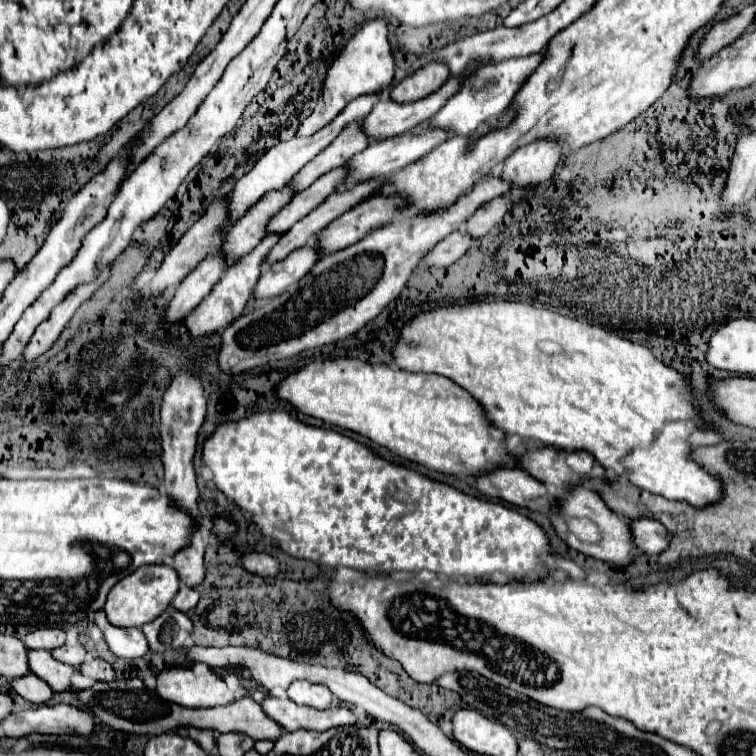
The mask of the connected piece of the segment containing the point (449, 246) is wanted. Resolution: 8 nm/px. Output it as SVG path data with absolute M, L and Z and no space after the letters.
M457 229L455 233L451 233L449 237L445 237L443 241L439 241L435 245L435 249L425 259L425 265L427 267L433 267L433 265L447 267L447 265L455 263L459 257L463 257L473 241L475 239L469 237L469 233L465 233L463 229Z

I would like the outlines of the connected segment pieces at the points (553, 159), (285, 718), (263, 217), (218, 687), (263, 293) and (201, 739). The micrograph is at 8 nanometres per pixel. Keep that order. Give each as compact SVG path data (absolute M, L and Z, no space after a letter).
M533 141L533 145L523 145L505 159L501 177L513 187L539 185L553 177L559 157L561 145L557 141Z
M265 697L261 709L275 723L279 723L283 731L297 731L297 729L325 731L337 725L349 725L349 723L353 725L357 721L347 707L333 707L319 711L313 707L301 707L291 699L277 699L277 697Z
M287 181L285 187L273 193L267 193L255 205L255 209L249 209L249 213L245 213L245 217L241 217L231 227L229 237L225 239L225 245L221 247L221 253L227 257L229 265L235 265L237 259L251 253L253 247L263 241L265 237L263 229L265 225L269 225L269 217L273 217L273 213L277 213L277 209L281 209L281 205L289 201L289 197L293 197L293 193L289 193L289 181Z
M165 667L157 673L155 689L161 697L165 697L165 701L185 707L213 707L233 701L233 695L221 675L215 671L195 675L191 667Z
M313 245L295 249L293 253L289 253L289 257L285 257L285 261L277 261L269 265L267 269L263 269L253 295L257 299L267 299L267 297L283 293L289 285L305 277L319 259L321 259L321 253L317 253Z
M189 727L189 737L193 741L197 741L207 753L211 753L215 749L215 731L211 731L211 729L193 729L193 727Z

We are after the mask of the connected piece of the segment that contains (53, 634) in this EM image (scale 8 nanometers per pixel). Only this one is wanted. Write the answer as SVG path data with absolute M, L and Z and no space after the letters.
M39 627L25 637L27 649L53 651L65 643L65 631L59 627Z

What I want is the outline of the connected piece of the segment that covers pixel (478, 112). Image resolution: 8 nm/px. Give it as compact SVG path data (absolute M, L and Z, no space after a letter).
M545 49L543 53L535 53L533 57L511 57L509 61L501 61L497 65L485 65L481 69L477 69L463 85L463 89L453 95L445 107L435 113L429 123L433 127L443 127L453 135L471 135L477 131L477 127L485 121L491 121L493 117L499 117L513 101L513 97L517 95L517 91L521 89L521 85L527 81L527 77L541 65L545 57Z

